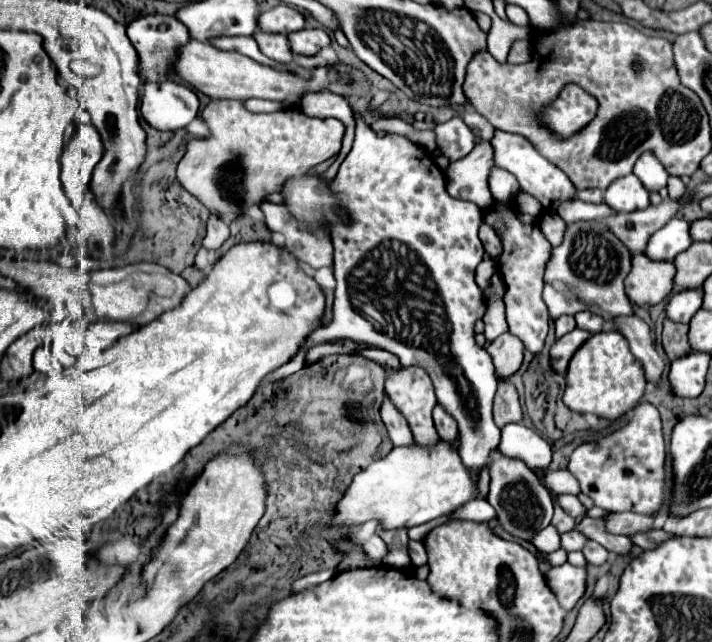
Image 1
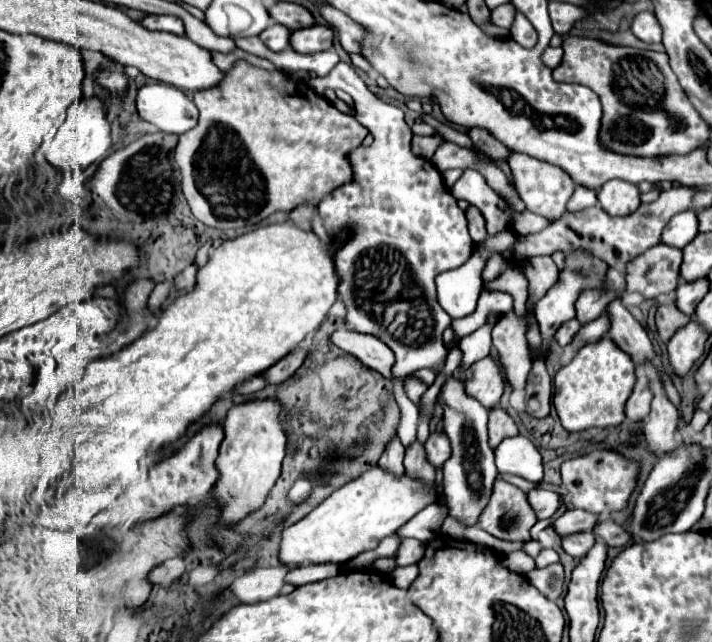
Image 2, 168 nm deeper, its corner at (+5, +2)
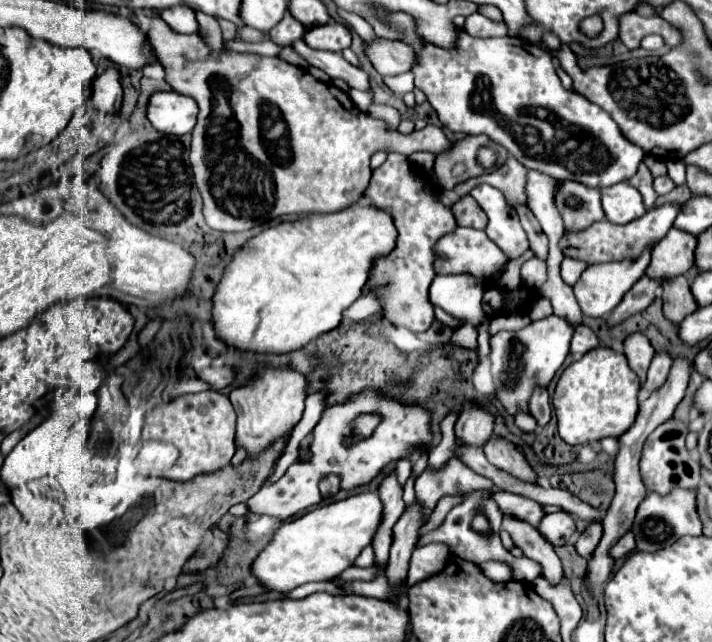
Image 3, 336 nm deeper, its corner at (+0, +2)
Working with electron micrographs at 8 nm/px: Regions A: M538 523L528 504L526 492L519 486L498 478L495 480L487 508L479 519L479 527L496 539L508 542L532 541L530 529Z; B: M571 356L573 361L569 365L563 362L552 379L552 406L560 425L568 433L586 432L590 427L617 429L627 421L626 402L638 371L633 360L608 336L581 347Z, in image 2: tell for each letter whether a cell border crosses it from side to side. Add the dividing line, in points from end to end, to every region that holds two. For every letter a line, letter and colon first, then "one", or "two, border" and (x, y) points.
A: one
B: one

